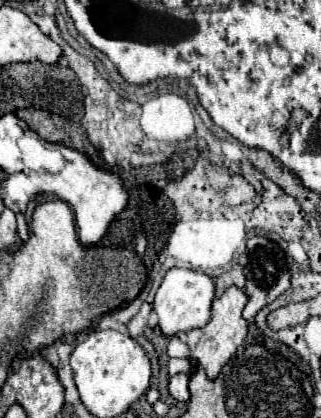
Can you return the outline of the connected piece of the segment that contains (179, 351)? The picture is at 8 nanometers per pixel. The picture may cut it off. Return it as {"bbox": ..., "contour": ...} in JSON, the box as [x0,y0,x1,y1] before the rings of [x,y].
{"bbox":[167,334,189,358],"contour":[[[179,334],[169,340],[169,348],[167,348],[169,358],[187,358],[189,356],[189,346],[185,340],[187,340],[187,334]]]}

